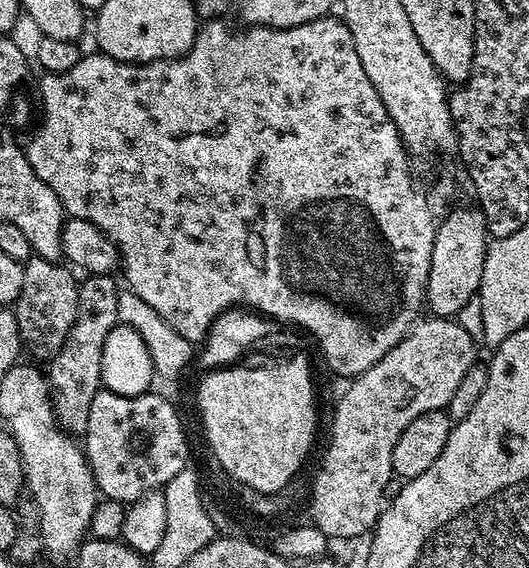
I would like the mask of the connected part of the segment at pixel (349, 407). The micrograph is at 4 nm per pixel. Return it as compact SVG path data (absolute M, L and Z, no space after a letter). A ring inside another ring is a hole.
M428 315L412 327L381 362L369 366L361 375L354 377L343 392L343 397L335 404L335 417L331 420L331 445L319 464L319 473L315 481L309 484L309 501L311 500L310 523L321 529L332 541L351 542L355 537L372 531L378 525L380 515L385 507L385 486L392 478L393 446L401 438L405 426L413 418L421 418L426 412L446 409L453 398L461 378L469 374L476 364L475 340L471 332L460 321L446 316Z

